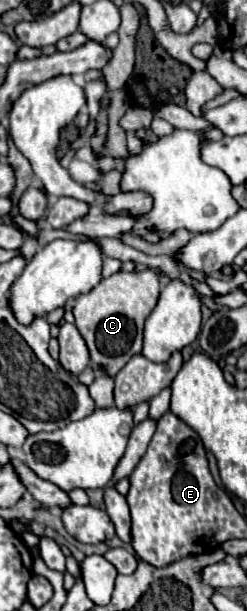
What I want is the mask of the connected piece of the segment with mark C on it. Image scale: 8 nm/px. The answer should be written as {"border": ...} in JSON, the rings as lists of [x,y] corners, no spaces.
{"border":[[[116,272],[104,278],[96,288],[80,294],[74,300],[76,328],[80,330],[86,346],[90,350],[92,364],[106,370],[106,376],[116,376],[124,364],[140,354],[142,350],[142,328],[144,320],[150,316],[160,294],[160,282],[156,272]]]}

